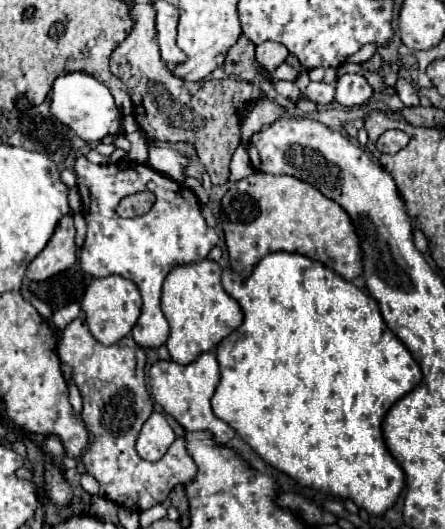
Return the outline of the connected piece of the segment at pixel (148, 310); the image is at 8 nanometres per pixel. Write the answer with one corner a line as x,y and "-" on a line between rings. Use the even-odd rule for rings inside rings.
80,156
76,158
74,172
78,176
82,214
88,224
88,236
80,248
80,266
94,278
120,274
138,286
142,314
132,328
132,338
144,348
158,348
168,338
168,322
160,310
162,282
166,274
178,264
204,260
218,244
218,234
206,224
196,194
180,182
152,170
148,164
120,160
96,166
-
138,192
152,192
156,196
150,212
136,218
118,216
116,206
120,200

